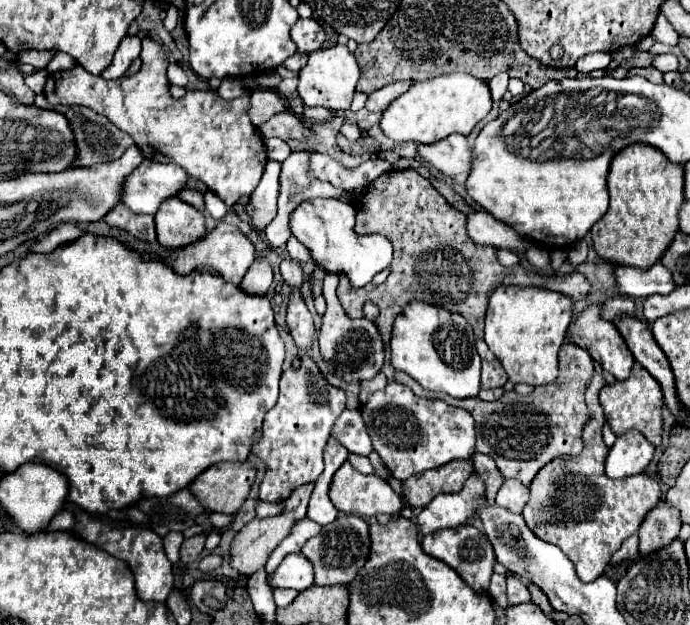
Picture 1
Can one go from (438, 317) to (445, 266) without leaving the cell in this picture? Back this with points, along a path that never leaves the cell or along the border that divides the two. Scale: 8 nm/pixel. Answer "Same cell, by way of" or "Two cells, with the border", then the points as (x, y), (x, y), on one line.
Two cells, with the border (399, 316), (399, 313), (402, 313), (403, 309), (412, 302), (427, 302), (464, 317), (473, 328), (474, 334)

